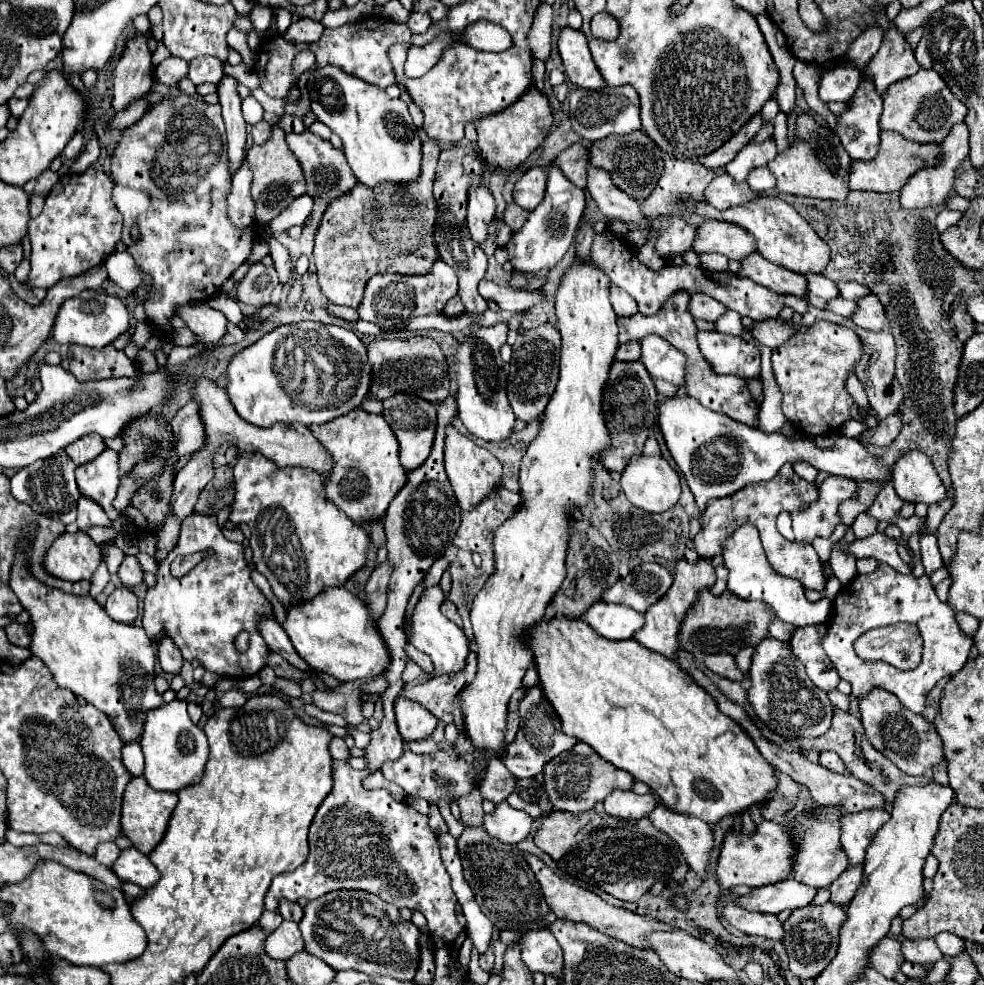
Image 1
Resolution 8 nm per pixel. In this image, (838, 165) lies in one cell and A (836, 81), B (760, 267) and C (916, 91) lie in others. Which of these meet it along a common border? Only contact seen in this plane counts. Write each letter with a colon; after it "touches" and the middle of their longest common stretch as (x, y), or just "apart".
A: apart
B: apart
C: apart

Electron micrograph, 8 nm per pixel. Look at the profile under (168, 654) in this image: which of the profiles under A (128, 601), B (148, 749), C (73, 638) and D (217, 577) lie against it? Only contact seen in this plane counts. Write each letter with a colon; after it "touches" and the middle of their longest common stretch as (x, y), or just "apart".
A: apart
B: apart
C: touches (155, 651)
D: touches (176, 646)

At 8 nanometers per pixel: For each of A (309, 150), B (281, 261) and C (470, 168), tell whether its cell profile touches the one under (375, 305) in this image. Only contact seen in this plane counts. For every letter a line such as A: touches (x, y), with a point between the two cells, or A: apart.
A: apart
B: apart
C: touches (452, 270)

